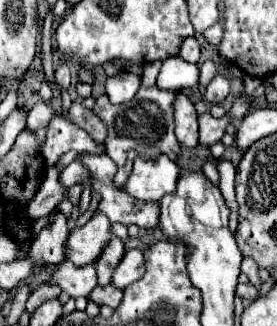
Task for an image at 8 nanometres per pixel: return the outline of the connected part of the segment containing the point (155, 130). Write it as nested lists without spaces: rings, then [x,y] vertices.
[[[160,61],[146,63],[142,73],[142,85],[136,97],[124,105],[112,105],[106,95],[96,99],[94,115],[106,125],[106,155],[116,163],[118,173],[114,177],[114,187],[122,187],[132,171],[136,157],[156,159],[158,155],[168,155],[176,159],[180,155],[180,143],[174,135],[174,117],[172,117],[172,99],[176,93],[162,91],[156,87],[156,75],[160,71]]]

